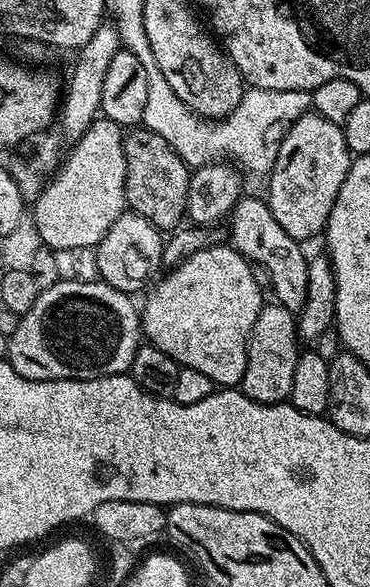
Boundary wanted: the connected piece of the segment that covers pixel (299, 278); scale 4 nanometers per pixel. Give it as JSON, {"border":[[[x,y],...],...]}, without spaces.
{"border":[[[241,197],[230,215],[231,222],[230,242],[234,249],[247,258],[249,263],[257,267],[260,265],[268,273],[268,278],[276,289],[275,301],[290,311],[299,312],[306,302],[306,280],[308,279],[309,255],[304,254],[303,248],[300,247],[303,245],[286,232],[282,232],[282,224],[274,220],[274,212],[270,212],[267,201],[263,197]]]}

